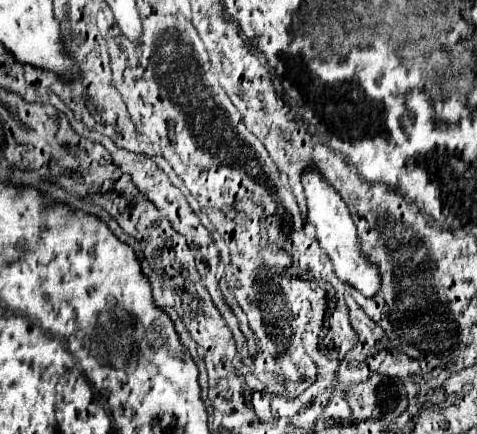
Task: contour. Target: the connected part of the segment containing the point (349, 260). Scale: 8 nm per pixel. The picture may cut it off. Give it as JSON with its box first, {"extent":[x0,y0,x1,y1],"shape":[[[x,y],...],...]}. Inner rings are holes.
{"extent":[301,162,379,298],"shape":[[[309,162],[303,168],[301,184],[303,184],[303,190],[305,190],[305,200],[307,200],[307,220],[315,228],[317,242],[319,242],[321,250],[325,252],[329,262],[333,264],[335,276],[341,282],[355,286],[363,296],[367,296],[367,298],[373,296],[379,290],[379,272],[367,256],[359,254],[355,224],[353,224],[353,218],[351,218],[345,202],[341,200],[337,190],[323,178],[323,174],[319,172],[319,168],[313,162]]]}

